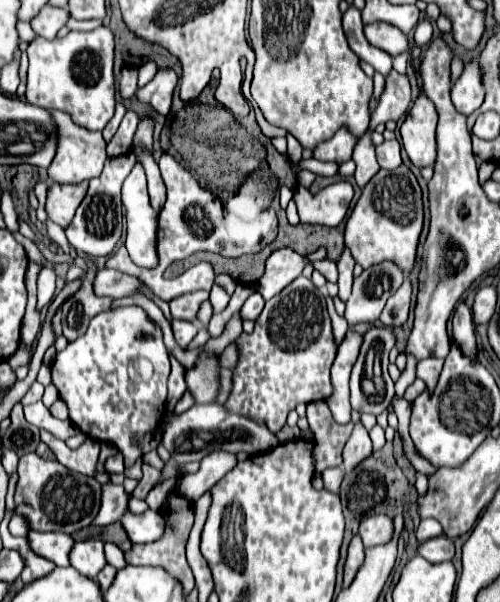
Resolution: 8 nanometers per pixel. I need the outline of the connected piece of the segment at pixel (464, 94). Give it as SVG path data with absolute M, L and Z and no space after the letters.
M474 59L472 63L464 65L460 79L452 87L452 103L458 113L470 115L482 105L482 101L484 101L484 89L480 81L478 59Z

